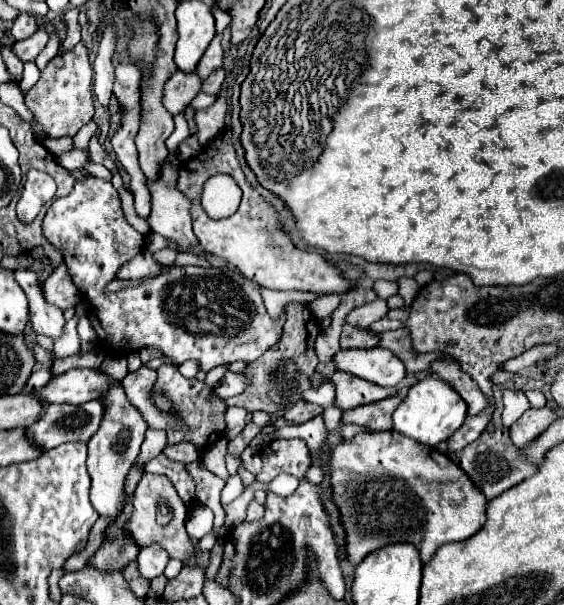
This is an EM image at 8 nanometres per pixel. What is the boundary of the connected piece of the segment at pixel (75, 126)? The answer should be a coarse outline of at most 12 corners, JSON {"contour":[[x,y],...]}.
{"contour":[[87,48],[55,56],[25,94],[51,138],[93,118]]}

